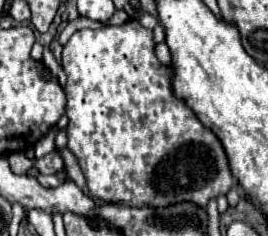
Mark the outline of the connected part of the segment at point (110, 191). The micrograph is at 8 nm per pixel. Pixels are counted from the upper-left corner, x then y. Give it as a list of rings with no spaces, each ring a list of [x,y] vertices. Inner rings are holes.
[[[137,20],[101,30],[85,28],[71,36],[61,57],[67,74],[67,148],[75,154],[93,198],[137,208],[167,208],[191,200],[205,208],[209,200],[227,194],[235,186],[235,178],[219,138],[199,122],[185,102],[173,96],[171,72],[157,60],[153,48],[153,32]]]

